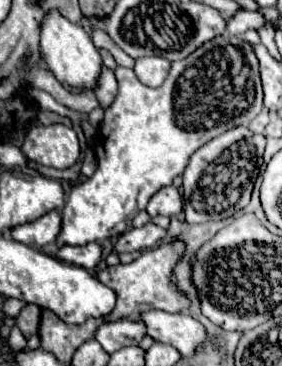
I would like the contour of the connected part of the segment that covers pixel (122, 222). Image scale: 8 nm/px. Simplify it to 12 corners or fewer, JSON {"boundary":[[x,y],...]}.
{"boundary":[[227,33],[157,89],[117,67],[57,245],[125,233],[195,149],[263,109]]}

